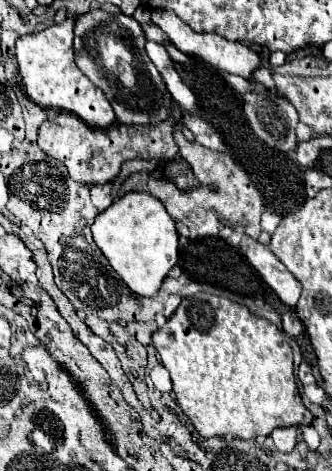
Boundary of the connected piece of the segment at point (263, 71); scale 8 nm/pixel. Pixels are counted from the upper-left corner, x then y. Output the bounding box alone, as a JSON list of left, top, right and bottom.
[253,66,275,88]

